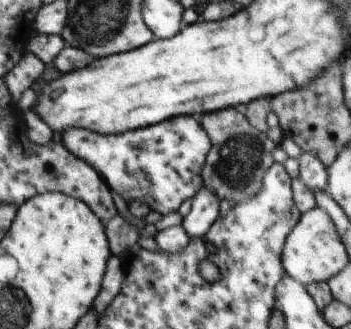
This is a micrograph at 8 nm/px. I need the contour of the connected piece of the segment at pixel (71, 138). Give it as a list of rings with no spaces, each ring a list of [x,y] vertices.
[[[177,116],[161,124],[139,128],[139,130],[117,134],[117,136],[102,135],[89,129],[72,128],[61,134],[60,139],[70,153],[91,165],[109,185],[110,190],[120,194],[127,204],[142,200],[148,204],[151,211],[156,210],[163,215],[178,211],[185,199],[191,200],[204,186],[202,168],[212,147],[209,135],[198,118],[195,120],[193,116]]]

